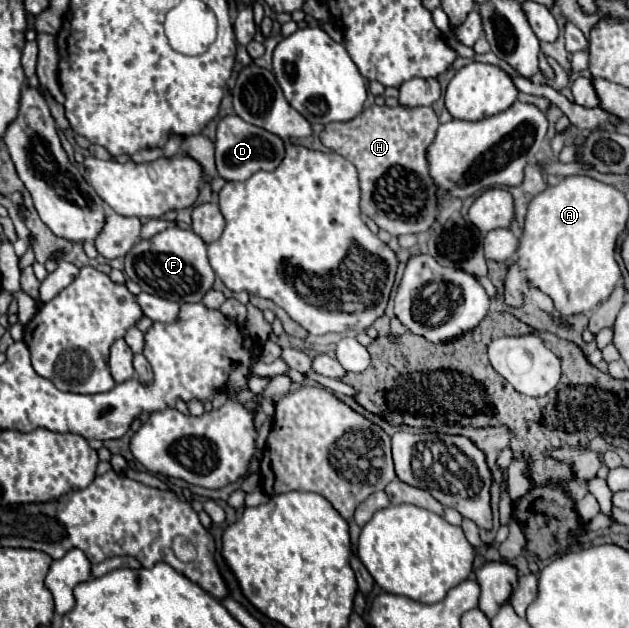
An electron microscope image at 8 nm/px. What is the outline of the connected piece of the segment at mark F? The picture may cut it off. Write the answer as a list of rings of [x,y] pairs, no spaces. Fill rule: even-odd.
[[[166,228],[150,240],[140,240],[126,254],[126,276],[134,280],[144,292],[172,300],[172,302],[202,302],[204,294],[212,288],[216,274],[206,256],[206,242],[192,230]]]

